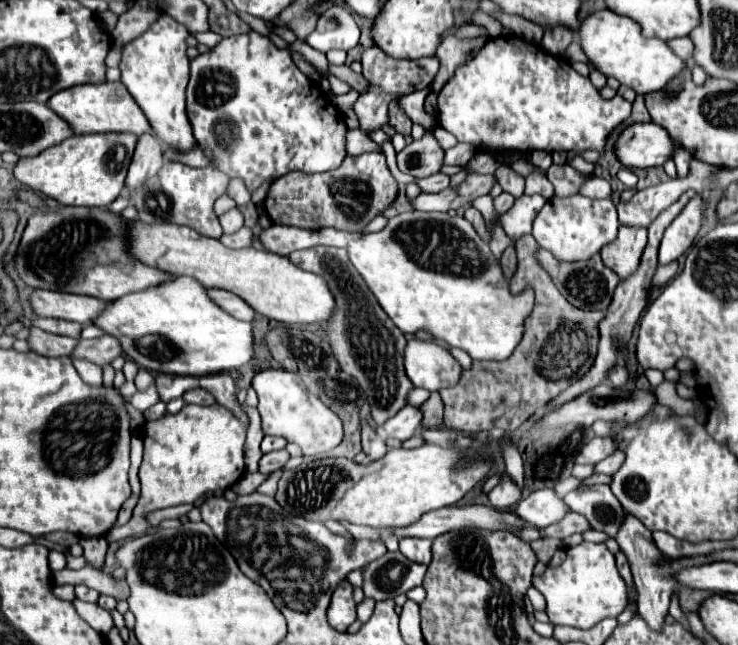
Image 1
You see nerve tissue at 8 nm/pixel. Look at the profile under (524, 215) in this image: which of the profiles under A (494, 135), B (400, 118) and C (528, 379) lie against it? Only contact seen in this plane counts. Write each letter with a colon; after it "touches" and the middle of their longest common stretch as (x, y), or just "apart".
A: apart
B: apart
C: touches (520, 236)

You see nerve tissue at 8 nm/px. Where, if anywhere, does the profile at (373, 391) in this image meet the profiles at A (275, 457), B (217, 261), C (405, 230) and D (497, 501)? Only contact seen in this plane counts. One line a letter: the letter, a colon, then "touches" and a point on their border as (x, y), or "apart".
A: apart
B: touches (324, 281)
C: touches (372, 292)
D: apart

